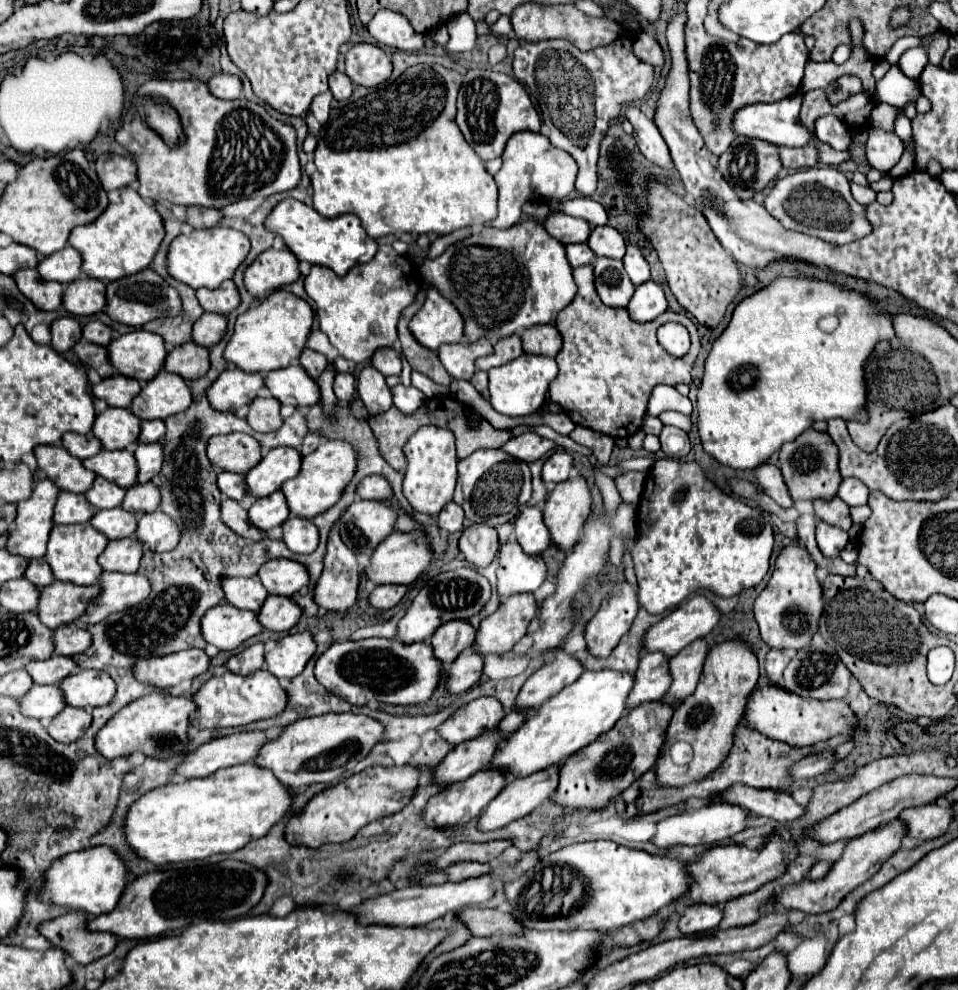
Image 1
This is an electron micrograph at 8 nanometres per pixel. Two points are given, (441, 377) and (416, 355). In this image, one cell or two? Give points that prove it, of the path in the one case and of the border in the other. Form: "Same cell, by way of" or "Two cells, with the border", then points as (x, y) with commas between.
Same cell, by way of (432, 360)

